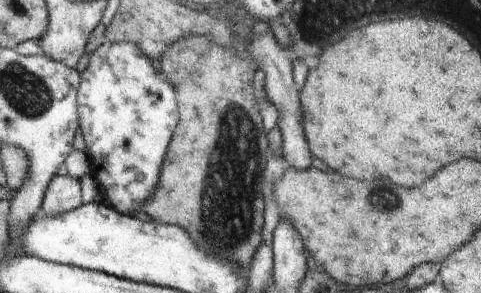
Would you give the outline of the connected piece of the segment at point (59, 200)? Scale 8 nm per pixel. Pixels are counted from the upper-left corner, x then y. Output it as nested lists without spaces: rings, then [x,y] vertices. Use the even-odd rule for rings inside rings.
[[[60,176],[52,179],[43,201],[42,211],[46,216],[61,216],[82,205],[78,179]]]

